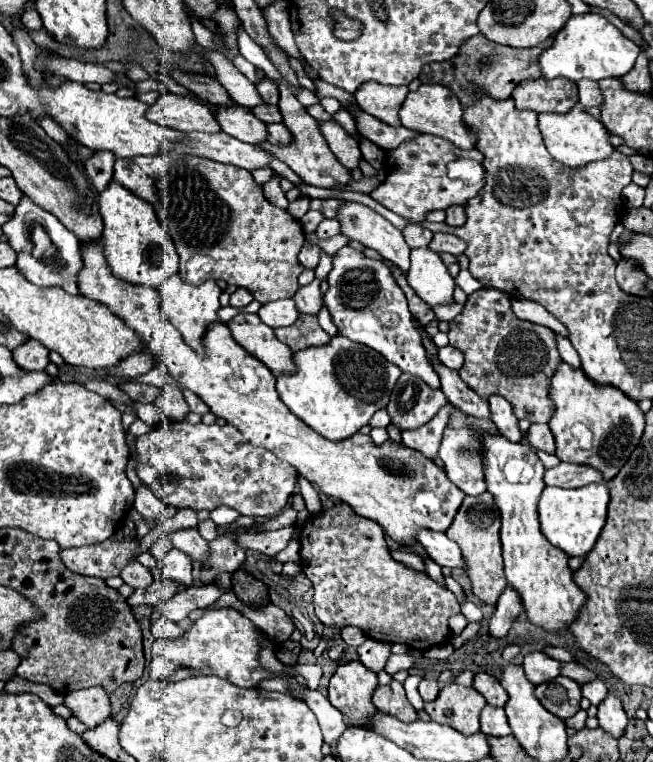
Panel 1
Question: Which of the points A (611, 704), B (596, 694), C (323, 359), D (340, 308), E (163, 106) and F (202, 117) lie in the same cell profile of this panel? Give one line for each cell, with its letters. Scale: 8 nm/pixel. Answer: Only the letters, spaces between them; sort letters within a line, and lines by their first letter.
A
B
C
D
E F

